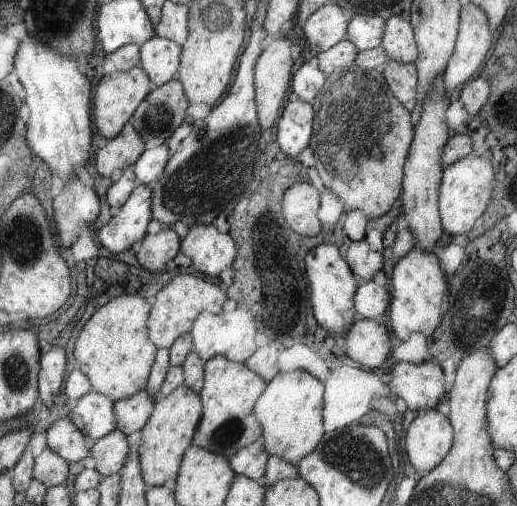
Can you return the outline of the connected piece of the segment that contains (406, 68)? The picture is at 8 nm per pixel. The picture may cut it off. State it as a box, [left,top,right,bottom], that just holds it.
[380,59,418,109]

